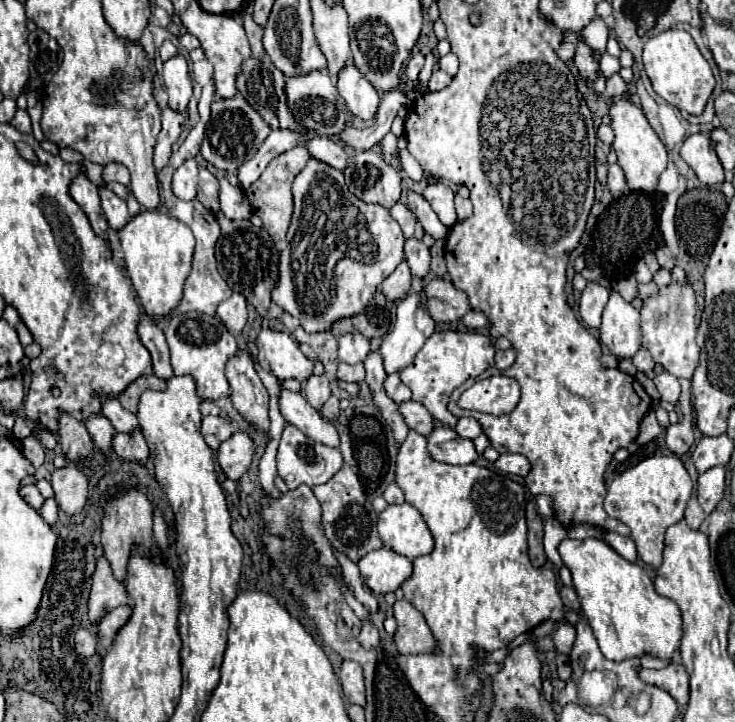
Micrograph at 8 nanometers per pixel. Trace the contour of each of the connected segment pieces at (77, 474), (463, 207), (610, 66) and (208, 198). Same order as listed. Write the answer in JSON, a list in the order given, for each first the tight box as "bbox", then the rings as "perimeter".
[{"bbox":[50,466,88,516],"perimeter":[[[66,466],[66,468],[54,470],[50,482],[52,482],[54,498],[60,510],[72,516],[84,508],[88,498],[88,480],[78,466]]]},{"bbox":[456,194,472,220],"perimeter":[[[456,194],[456,214],[458,214],[458,220],[466,220],[472,216],[472,202],[458,194]]]},{"bbox":[600,52,620,80],"perimeter":[[[604,52],[602,54],[602,58],[600,58],[600,72],[604,74],[604,78],[608,80],[612,74],[616,74],[620,70],[620,62],[618,62],[618,58],[614,58],[614,56],[610,56],[608,52]]]},{"bbox":[198,168,220,214],"perimeter":[[[200,168],[200,174],[198,174],[198,200],[210,208],[214,214],[220,210],[220,204],[218,204],[218,192],[220,192],[220,184],[216,180],[216,176],[206,170],[206,168]]]}]

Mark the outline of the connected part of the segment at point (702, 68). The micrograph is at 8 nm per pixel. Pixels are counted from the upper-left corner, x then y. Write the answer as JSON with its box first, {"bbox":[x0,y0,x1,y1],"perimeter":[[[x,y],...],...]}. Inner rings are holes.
{"bbox":[644,28,716,114],"perimeter":[[[670,28],[666,32],[660,32],[658,36],[650,38],[644,46],[644,70],[648,78],[652,80],[654,92],[676,106],[682,112],[688,114],[702,114],[704,106],[716,86],[714,74],[710,70],[710,64],[700,54],[696,42],[686,30]]]}

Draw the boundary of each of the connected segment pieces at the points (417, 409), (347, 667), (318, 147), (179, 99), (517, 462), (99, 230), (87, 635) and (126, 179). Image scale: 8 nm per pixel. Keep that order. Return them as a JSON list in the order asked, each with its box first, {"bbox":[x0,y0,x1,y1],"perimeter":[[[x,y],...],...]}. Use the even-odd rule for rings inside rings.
[{"bbox":[400,400,436,436],"perimeter":[[[410,400],[410,402],[400,404],[400,412],[402,412],[402,416],[404,416],[408,428],[416,430],[418,434],[428,436],[428,434],[434,430],[436,420],[432,418],[432,414],[426,410],[424,404],[420,404],[420,402],[412,402],[412,400]]]},{"bbox":[340,664,364,706],"perimeter":[[[342,664],[340,666],[340,682],[348,702],[364,706],[364,676],[360,664]]]},{"bbox":[308,136,350,170],"perimeter":[[[314,136],[314,140],[310,140],[308,152],[338,170],[344,170],[348,166],[348,158],[350,158],[348,150],[344,150],[340,144],[332,142],[328,138],[318,138],[318,136]]]},{"bbox":[164,58,192,112],"perimeter":[[[170,58],[164,62],[164,84],[168,92],[168,106],[174,112],[184,112],[192,98],[192,82],[188,74],[186,58]]]},{"bbox":[494,454,530,476],"perimeter":[[[500,454],[500,458],[494,462],[494,466],[506,474],[514,476],[526,476],[530,472],[530,462],[522,454]]]},{"bbox":[70,174,108,236],"perimeter":[[[80,174],[74,184],[70,186],[70,194],[72,198],[82,206],[82,210],[90,216],[90,222],[96,230],[96,234],[106,236],[108,234],[108,224],[102,216],[102,208],[100,208],[100,196],[98,196],[98,188],[88,180],[86,174]]]},{"bbox":[76,628,96,656],"perimeter":[[[80,628],[78,632],[76,632],[76,652],[80,654],[80,656],[92,656],[94,652],[96,652],[96,636],[90,632],[90,630],[86,630],[86,628]]]},{"bbox":[104,164,130,184],"perimeter":[[[106,164],[104,166],[104,180],[106,184],[110,182],[120,182],[120,184],[130,184],[130,174],[128,174],[128,168],[124,164]]]}]

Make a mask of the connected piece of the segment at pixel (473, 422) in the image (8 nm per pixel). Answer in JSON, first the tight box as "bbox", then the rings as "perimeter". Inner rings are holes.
{"bbox":[456,418,482,440],"perimeter":[[[460,418],[458,424],[456,424],[456,432],[462,438],[474,440],[478,434],[482,434],[482,426],[480,426],[480,422],[476,418]]]}

